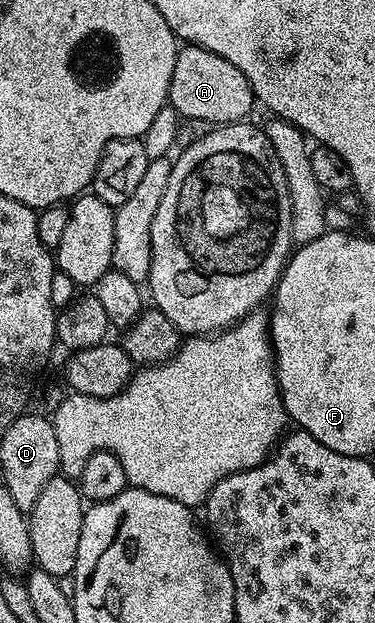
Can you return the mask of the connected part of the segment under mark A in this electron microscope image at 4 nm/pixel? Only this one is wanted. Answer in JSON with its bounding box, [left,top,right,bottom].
[168,44,255,126]

